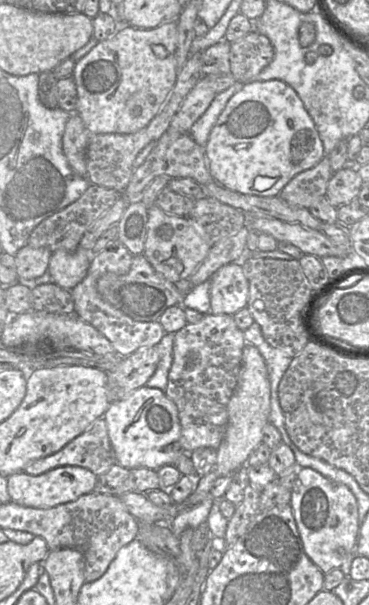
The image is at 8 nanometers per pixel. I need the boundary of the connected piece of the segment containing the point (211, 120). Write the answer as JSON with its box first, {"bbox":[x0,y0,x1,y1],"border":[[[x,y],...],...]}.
{"bbox":[189,82,245,148],"border":[[[236,82],[228,89],[221,93],[218,93],[215,96],[208,109],[190,129],[189,133],[197,144],[202,146],[203,148],[206,146],[210,132],[216,124],[220,114],[226,107],[226,104],[244,84],[245,83]]]}

